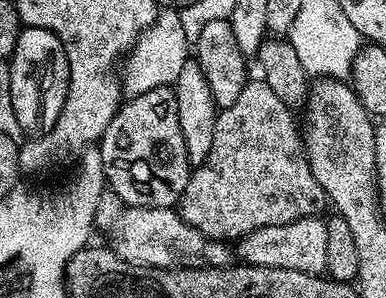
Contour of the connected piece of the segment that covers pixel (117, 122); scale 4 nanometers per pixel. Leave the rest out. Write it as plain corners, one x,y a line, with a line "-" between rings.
172,87
150,89
138,97
128,99
110,121
98,141
102,153
104,181
109,192
121,199
121,204
129,207
171,207
175,208
180,195
186,189
190,174
186,143
183,141
181,126
178,123
178,101

